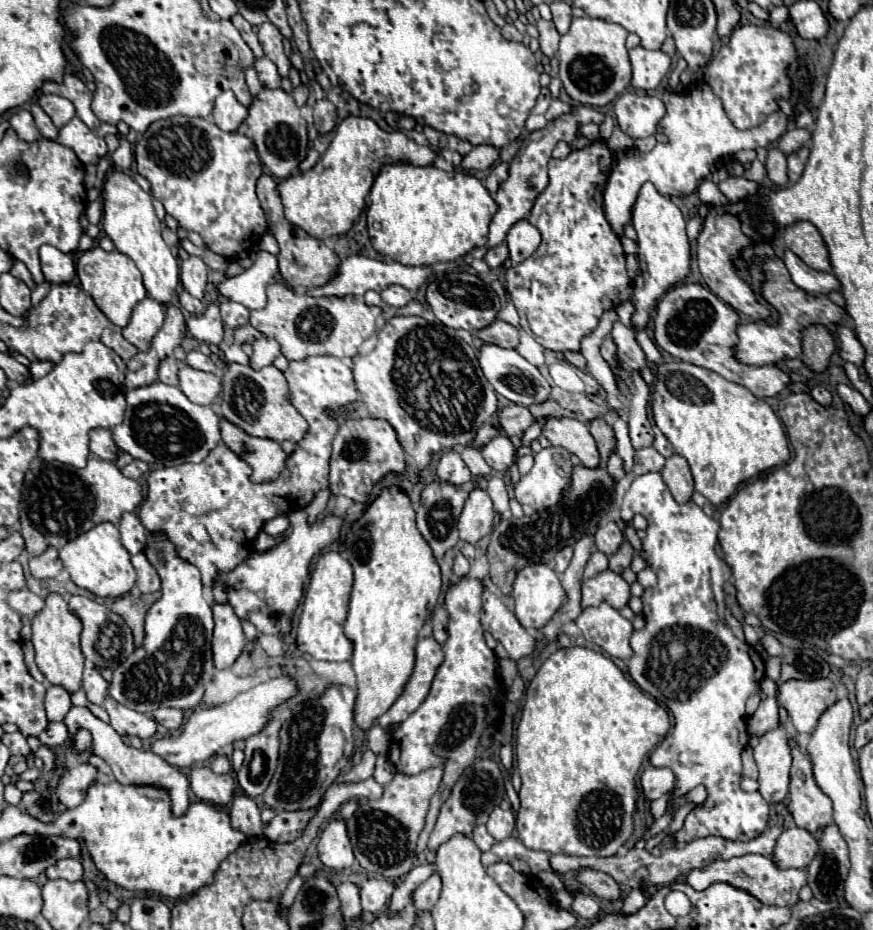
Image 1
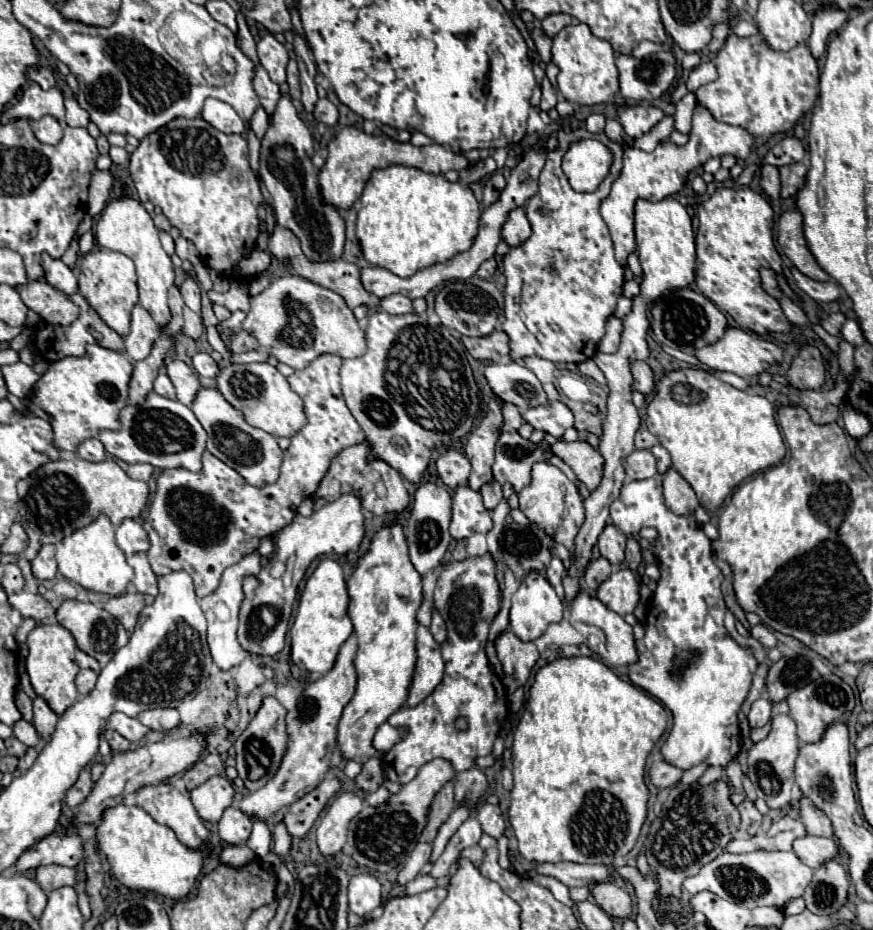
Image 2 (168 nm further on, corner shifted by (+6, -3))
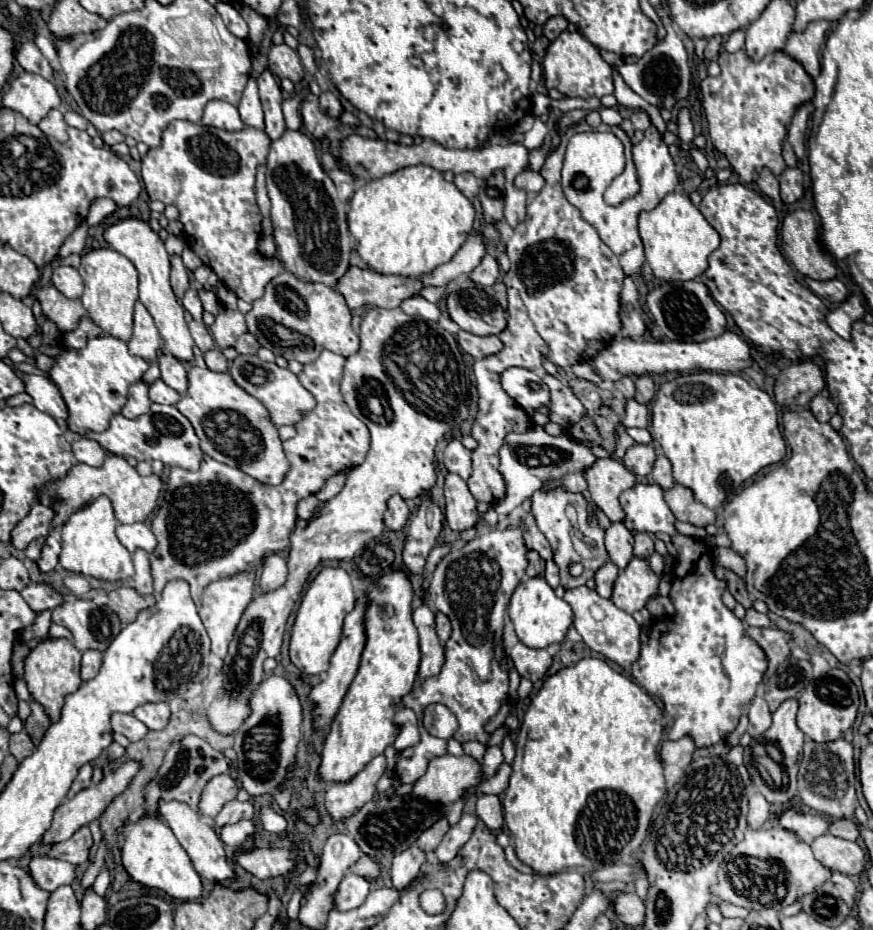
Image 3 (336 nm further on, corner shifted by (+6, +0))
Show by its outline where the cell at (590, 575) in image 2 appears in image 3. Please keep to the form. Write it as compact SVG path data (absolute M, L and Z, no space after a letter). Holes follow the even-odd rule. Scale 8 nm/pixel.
M607 562L603 568L597 570L595 574L595 582L597 582L597 592L603 598L611 598L613 594L613 582L619 576L619 568L613 566L613 562Z

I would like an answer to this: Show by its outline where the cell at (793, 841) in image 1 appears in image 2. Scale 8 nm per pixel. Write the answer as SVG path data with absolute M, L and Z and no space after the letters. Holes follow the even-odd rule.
M799 837L797 841L793 841L793 851L797 853L797 857L809 865L811 869L821 867L825 861L833 859L837 855L837 845L833 839L825 839L825 837Z

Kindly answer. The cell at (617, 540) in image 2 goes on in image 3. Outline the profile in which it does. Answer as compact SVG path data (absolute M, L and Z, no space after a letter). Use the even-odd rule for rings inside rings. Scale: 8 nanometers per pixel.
M623 522L611 524L605 532L605 546L611 562L619 566L619 570L625 570L633 558L633 532L627 530Z

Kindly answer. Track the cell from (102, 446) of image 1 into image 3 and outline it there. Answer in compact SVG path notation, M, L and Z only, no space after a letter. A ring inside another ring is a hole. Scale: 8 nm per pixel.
M77 438L71 446L73 446L73 454L77 462L89 464L89 466L101 466L105 460L105 450L95 440Z

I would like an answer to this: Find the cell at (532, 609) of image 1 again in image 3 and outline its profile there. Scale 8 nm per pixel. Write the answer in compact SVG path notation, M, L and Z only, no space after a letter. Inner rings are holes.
M527 578L525 582L521 582L511 596L507 612L509 612L509 618L513 622L517 638L525 646L535 648L535 650L547 648L549 644L561 644L567 636L567 630L573 624L571 606L565 600L555 596L553 588L545 582L545 578Z

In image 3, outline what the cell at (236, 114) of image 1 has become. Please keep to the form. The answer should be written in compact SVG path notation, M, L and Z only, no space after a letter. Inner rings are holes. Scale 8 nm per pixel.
M213 100L205 106L201 124L223 128L223 130L241 130L245 126L237 108L229 102L221 102L221 100Z

